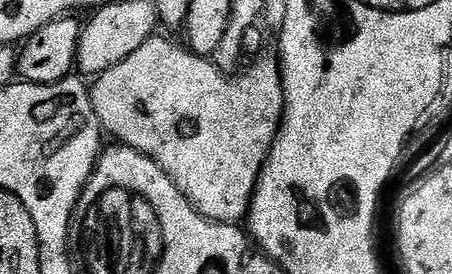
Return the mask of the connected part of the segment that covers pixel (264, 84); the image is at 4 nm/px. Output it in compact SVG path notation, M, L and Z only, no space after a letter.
M162 36L150 37L148 43L144 43L144 47L138 48L133 55L128 55L128 59L124 59L124 63L116 63L116 67L108 67L108 71L104 71L100 76L93 78L88 89L88 103L94 109L96 121L99 121L114 136L113 140L132 147L143 153L148 159L155 161L164 171L164 175L168 175L168 179L172 179L174 186L188 199L188 203L192 203L192 207L198 214L206 217L209 221L219 221L222 225L241 222L241 217L243 220L250 212L250 200L254 194L258 176L268 159L270 148L278 134L278 127L282 124L284 91L282 90L281 68L273 56L266 55L255 60L251 64L254 66L247 73L239 72L237 75L227 75L214 66L213 60L200 57L197 53L191 53L185 44L179 43L177 45L176 42L169 41L168 38Z

